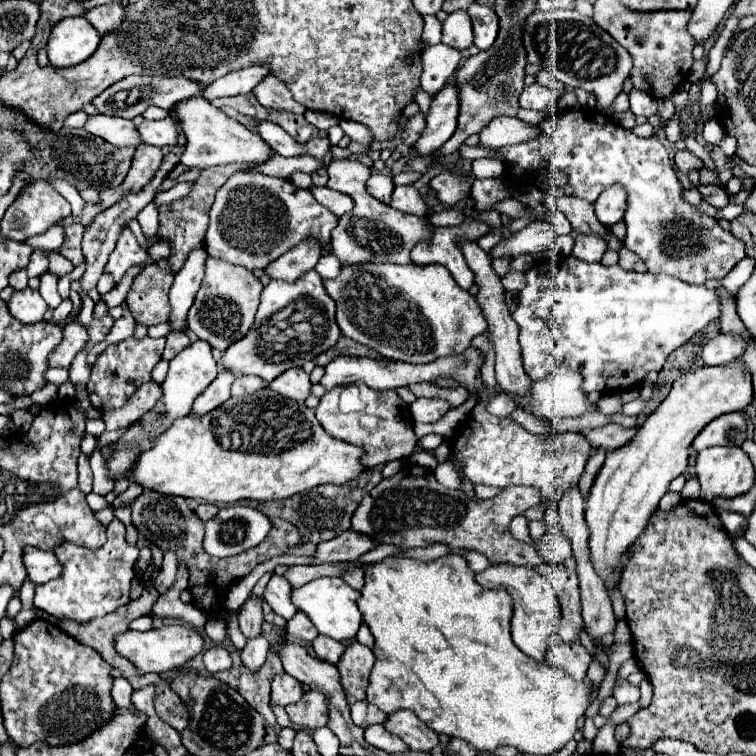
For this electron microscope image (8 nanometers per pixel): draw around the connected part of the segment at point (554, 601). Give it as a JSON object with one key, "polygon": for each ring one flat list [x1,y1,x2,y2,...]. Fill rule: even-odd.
{"polygon":[[509,563,489,565,485,571,477,573,475,579,489,589,503,587,513,599,513,617,511,617,511,637,515,645,535,661,543,661,547,655,547,639,553,635,555,625,561,621,561,605,551,587,551,583,529,567,517,567]]}

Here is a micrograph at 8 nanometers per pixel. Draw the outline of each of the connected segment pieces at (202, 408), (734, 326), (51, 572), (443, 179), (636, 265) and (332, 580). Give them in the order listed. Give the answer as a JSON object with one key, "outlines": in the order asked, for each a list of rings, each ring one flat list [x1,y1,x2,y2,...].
{"outlines":[[[221,371,217,375,217,379,211,383,211,387,207,387,207,391,203,391,203,395,199,395,199,399,195,399,193,413,203,417,209,411,221,407,231,397,229,389,231,389,231,383,235,381,235,377,237,375,229,375,229,371]],[[719,289,719,293,723,295,721,333,737,333,737,335,749,337,749,335,747,335,747,329,745,329,745,325,743,325,743,321,739,319,739,315,737,315,737,311,735,311,735,299,733,299,725,289]],[[37,547,23,549,23,565,27,569,27,579,33,585,43,585,61,575,59,561,53,559,53,551,41,551]],[[441,173,431,181,431,187,435,189,439,201,447,207,453,207,461,199,469,195,469,179,459,177,453,173]],[[623,247,623,249,619,251,619,265,621,265,623,269,627,269,627,271,637,271,637,273,645,273,645,271,647,271,647,267,645,267,645,263,639,259,639,255,635,255,635,253,629,251,627,247]],[[319,577,309,581,307,585,293,589,293,603,297,605,299,611,303,611,305,615,309,615,311,623,317,627,319,633,329,635,335,641,349,641,357,635,361,623,363,623,363,615,357,609,357,599,359,599,359,591,353,587,347,587,347,583,339,577]]]}

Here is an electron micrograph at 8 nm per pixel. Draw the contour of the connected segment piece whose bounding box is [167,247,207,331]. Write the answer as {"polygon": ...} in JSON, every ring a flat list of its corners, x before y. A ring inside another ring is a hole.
{"polygon":[[201,247,199,251,191,251,185,267,175,275,175,283,169,289,169,327,171,331,185,331,187,329,187,311,193,305,195,293,199,291,201,279,203,279,203,261,207,257,207,251]]}

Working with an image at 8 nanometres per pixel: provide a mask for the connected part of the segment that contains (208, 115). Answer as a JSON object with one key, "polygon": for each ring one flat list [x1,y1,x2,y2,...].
{"polygon":[[191,97,177,105,175,117,183,123,183,131,187,137,185,153,181,157,183,165,189,167,215,167,215,165,229,165,229,163,247,163,247,165,261,165,271,159,273,149,253,131,249,131,239,121,227,117,221,109,213,107,203,97]]}

